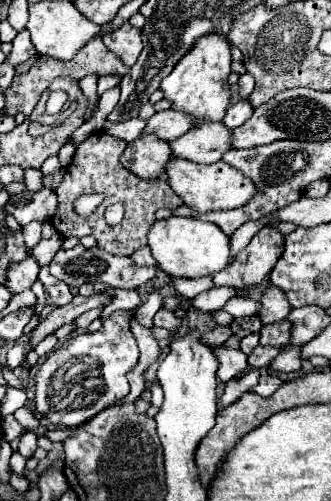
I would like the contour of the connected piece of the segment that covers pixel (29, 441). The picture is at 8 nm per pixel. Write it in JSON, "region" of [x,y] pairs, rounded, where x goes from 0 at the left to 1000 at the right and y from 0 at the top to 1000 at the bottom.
{"region":[[[73,862],[66,874],[60,874],[60,886],[54,886],[54,902],[60,902],[73,914],[97,914],[103,898],[115,894],[115,890],[109,890],[109,878],[115,878],[115,870],[109,870],[103,862]]]}

